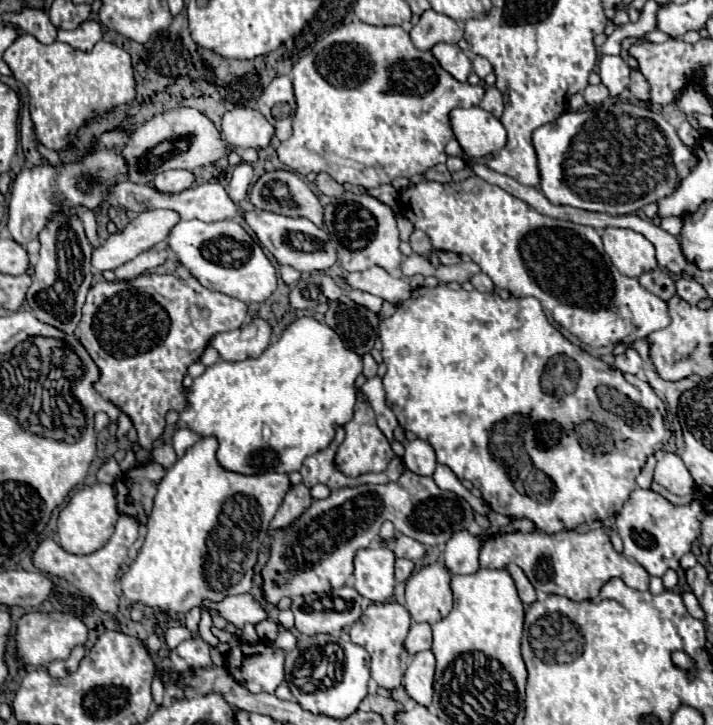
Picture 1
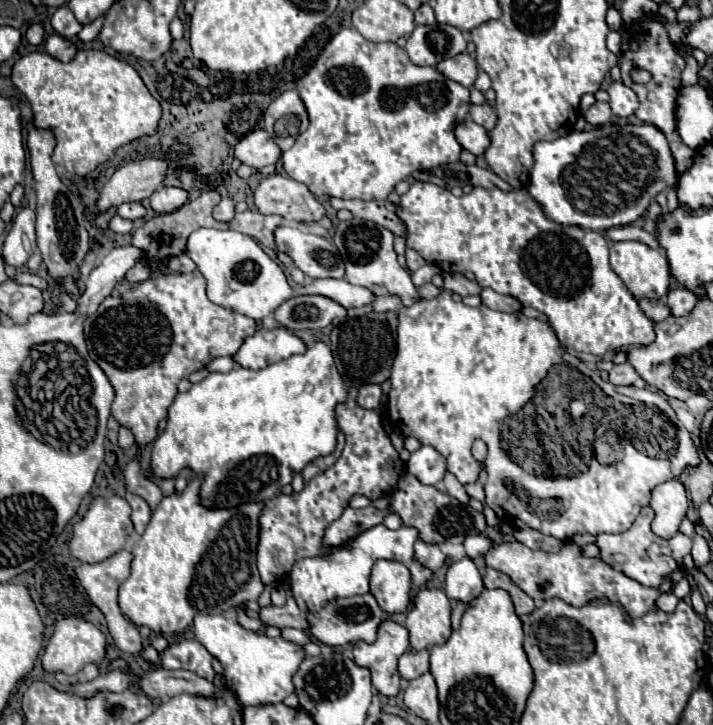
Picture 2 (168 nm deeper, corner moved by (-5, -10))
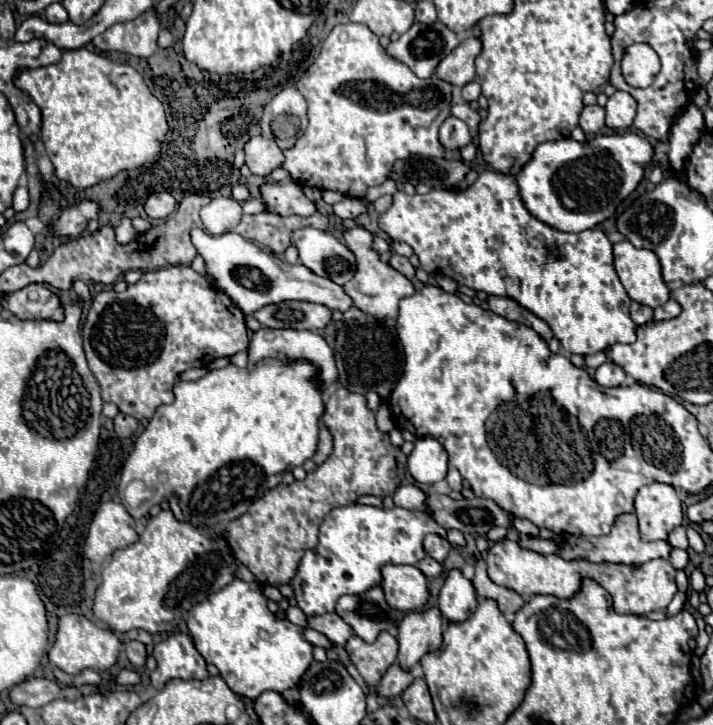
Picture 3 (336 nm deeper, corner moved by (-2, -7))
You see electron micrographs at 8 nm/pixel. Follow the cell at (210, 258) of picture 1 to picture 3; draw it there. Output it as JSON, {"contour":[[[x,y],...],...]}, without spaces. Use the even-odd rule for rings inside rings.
{"contour":[[[193,229],[191,231],[191,241],[197,249],[197,253],[205,261],[205,271],[213,279],[215,289],[223,289],[231,301],[245,313],[253,315],[265,305],[271,303],[281,303],[289,299],[297,301],[311,301],[311,303],[321,303],[327,305],[333,311],[345,313],[351,307],[351,297],[347,297],[345,289],[337,283],[333,283],[327,277],[319,277],[313,271],[309,271],[303,265],[289,265],[280,260],[273,253],[263,251],[255,243],[247,241],[245,237],[227,231],[221,235],[211,235],[203,229]]]}

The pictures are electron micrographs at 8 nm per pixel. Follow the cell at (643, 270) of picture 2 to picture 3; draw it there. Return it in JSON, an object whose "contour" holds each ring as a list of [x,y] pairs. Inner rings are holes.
{"contour":[[[629,241],[613,245],[615,271],[627,295],[643,305],[659,307],[669,299],[669,289],[661,277],[661,265],[651,249],[637,249]]]}

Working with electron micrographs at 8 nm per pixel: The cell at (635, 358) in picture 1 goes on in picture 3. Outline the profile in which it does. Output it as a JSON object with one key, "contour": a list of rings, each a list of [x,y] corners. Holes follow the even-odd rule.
{"contour":[[[613,361],[603,363],[595,373],[595,381],[599,385],[603,385],[603,387],[617,387],[617,385],[621,385],[625,381],[625,377],[627,375],[623,373],[623,369],[619,365],[615,365]]]}

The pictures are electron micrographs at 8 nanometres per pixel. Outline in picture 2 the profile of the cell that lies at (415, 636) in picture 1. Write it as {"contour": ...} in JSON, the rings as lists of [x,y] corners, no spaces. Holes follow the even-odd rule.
{"contour":[[[422,650],[422,652],[406,652],[400,656],[398,660],[398,674],[402,680],[414,680],[418,676],[422,676],[430,664],[428,664],[428,650]]]}

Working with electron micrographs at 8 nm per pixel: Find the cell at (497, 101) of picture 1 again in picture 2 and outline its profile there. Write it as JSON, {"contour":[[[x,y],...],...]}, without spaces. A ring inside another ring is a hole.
{"contour":[[[482,104],[482,106],[470,106],[470,118],[480,124],[482,128],[490,130],[496,124],[496,116],[494,116],[494,108],[490,104]]]}

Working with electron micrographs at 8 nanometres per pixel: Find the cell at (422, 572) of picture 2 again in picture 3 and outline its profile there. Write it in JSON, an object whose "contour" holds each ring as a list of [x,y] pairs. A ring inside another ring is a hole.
{"contour":[[[425,557],[423,561],[419,561],[417,565],[415,565],[427,579],[431,579],[431,577],[437,577],[439,573],[441,573],[441,563],[437,563],[435,559],[431,559],[431,557]]]}

